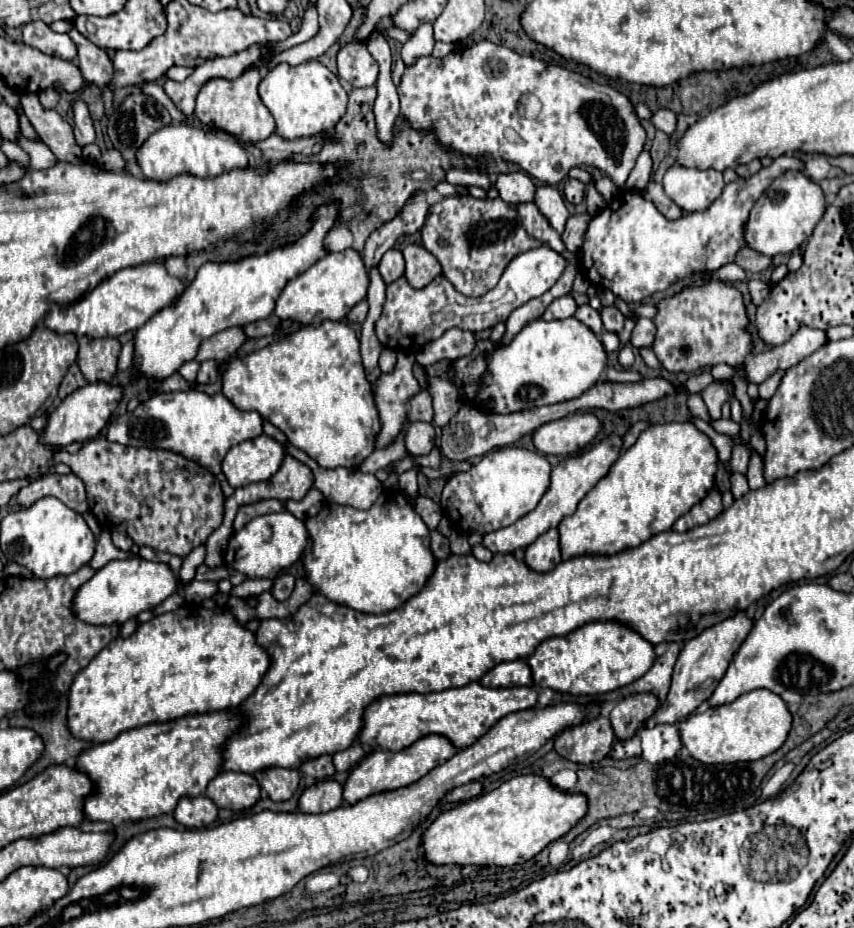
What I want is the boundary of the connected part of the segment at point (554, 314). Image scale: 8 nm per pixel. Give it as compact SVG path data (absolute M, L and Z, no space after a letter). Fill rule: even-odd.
M567 294L567 296L561 296L561 298L553 300L553 302L547 306L547 310L545 310L545 314L543 314L541 318L543 318L543 320L571 318L571 316L575 314L575 310L577 310L577 302L575 302L575 298L573 298L571 294Z

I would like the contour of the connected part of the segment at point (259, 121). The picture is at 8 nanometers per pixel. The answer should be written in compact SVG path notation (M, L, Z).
M251 68L245 70L239 78L235 80L225 80L225 78L211 78L209 82L205 82L199 90L197 96L197 108L195 108L195 116L211 126L211 128L219 128L225 130L227 134L235 136L239 142L243 144L251 144L257 140L265 140L273 134L275 130L275 120L271 116L271 112L265 108L265 104L261 102L259 94L257 94L257 86L261 82L261 74L259 70Z

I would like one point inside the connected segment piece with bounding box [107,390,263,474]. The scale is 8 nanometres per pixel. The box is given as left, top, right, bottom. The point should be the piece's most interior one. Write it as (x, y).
(200, 427)

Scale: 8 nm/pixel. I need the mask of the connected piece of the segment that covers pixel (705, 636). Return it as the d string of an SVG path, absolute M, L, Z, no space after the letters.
M737 612L733 618L723 620L721 624L707 628L703 634L697 638L689 640L673 670L673 680L671 680L671 690L667 696L667 702L663 702L657 712L643 724L643 726L657 726L657 724L677 724L679 720L687 718L695 708L699 708L703 702L707 702L713 696L713 690L717 688L717 682L725 676L725 670L729 668L729 662L733 654L739 650L741 642L745 642L753 622L745 616L745 612Z

